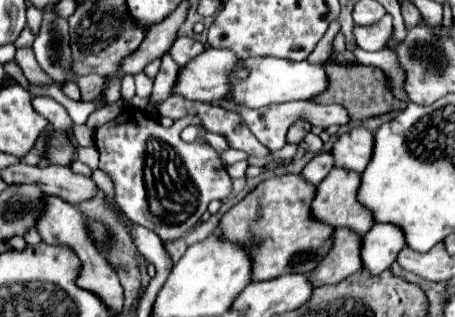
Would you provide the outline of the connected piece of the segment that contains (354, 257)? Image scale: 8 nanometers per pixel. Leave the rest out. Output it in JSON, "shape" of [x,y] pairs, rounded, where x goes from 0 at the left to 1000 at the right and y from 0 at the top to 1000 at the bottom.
{"shape":[[[738,716],[734,773],[721,811],[690,855],[677,861],[686,899],[699,905],[716,893],[747,893],[765,868],[778,868],[787,849],[796,849],[791,767],[796,767],[791,735],[765,716]]]}

